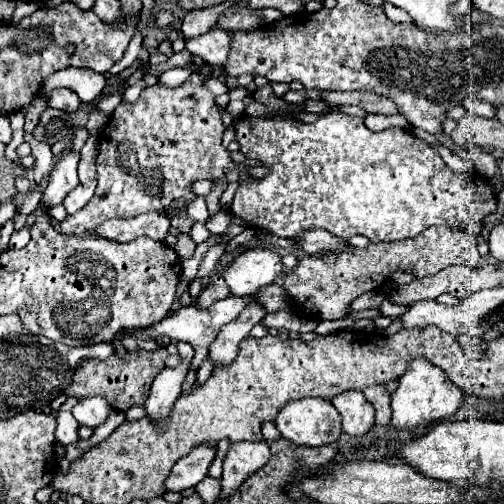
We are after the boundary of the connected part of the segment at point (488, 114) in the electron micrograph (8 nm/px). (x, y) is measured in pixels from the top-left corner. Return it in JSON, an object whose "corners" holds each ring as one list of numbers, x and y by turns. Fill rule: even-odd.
{"corners":[[468,96,462,102,462,106,472,114,478,114,478,116,484,116,484,118,496,118,492,104,484,104,482,100,476,100,476,96]]}

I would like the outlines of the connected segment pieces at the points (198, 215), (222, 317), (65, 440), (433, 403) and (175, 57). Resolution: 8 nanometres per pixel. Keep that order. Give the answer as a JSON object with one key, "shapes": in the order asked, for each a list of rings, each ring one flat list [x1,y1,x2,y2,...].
{"shapes":[[[195,197,194,200,187,205,187,213,196,221,206,223,206,220,210,217,209,212,207,212,206,197]],[[228,296,228,298,224,298,224,300,216,302,216,304,212,304,212,308,200,308,198,304,192,302,190,306,182,306,182,308,176,312,176,316,164,318,164,320,160,320,160,322,156,322,156,324,144,328,142,332,134,334,134,338,136,338,136,340,146,340,146,338,150,338,150,336,152,336,152,338,168,336,170,340,190,342,190,344,194,346,195,351,190,370,198,370,202,358,208,354,208,346,212,344,212,340,216,338,216,334,220,332,220,328,222,328,224,324,232,322,234,318,238,318,238,314,240,314,248,304,252,304,250,298,238,298,238,296]],[[69,397,58,410,58,416,56,418,56,441,64,446,80,439,77,433,78,424,76,424,76,420,74,420,74,416,72,416,71,412,78,400,78,398]],[[414,356,408,362,408,368,404,376,398,380,398,388,390,394,390,406,392,406,392,424,400,428,416,430,420,424,438,422,444,416,456,414,456,410,462,406,462,390,448,380,448,376,434,366,432,362,424,360,422,356]],[[182,50,182,52,178,52,178,54,172,54,172,56,168,58,168,66,170,66,170,68,176,68,176,66,192,66,192,68,194,68,188,50]]]}

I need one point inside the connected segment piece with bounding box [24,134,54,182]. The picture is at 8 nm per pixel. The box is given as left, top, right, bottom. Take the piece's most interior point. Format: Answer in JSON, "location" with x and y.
{"location":[40,151]}

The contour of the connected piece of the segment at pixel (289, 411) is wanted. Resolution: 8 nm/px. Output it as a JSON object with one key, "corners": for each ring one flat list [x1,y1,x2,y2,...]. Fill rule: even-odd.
{"corners":[[302,398,284,404,276,416,276,428,284,438,302,446,326,446,342,434,336,408,322,398]]}

